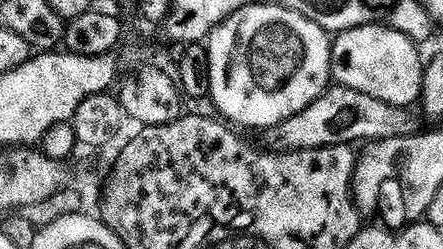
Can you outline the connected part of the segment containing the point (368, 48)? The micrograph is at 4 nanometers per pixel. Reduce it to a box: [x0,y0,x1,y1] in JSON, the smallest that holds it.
[335,30,425,110]

